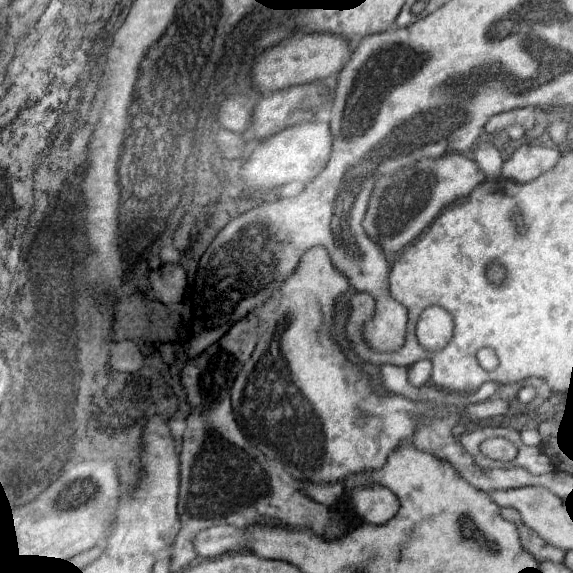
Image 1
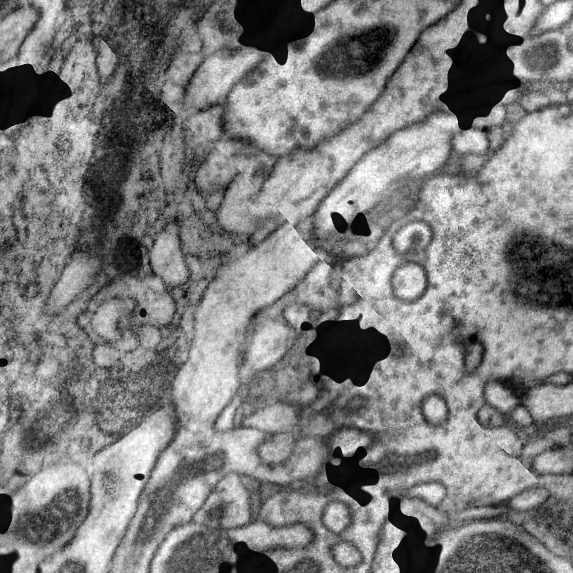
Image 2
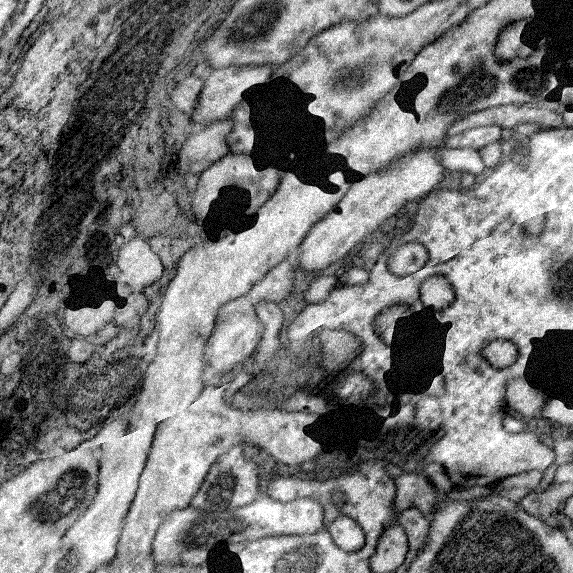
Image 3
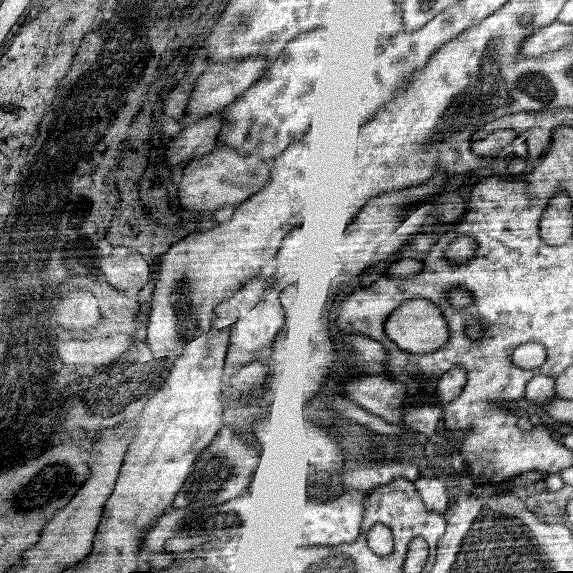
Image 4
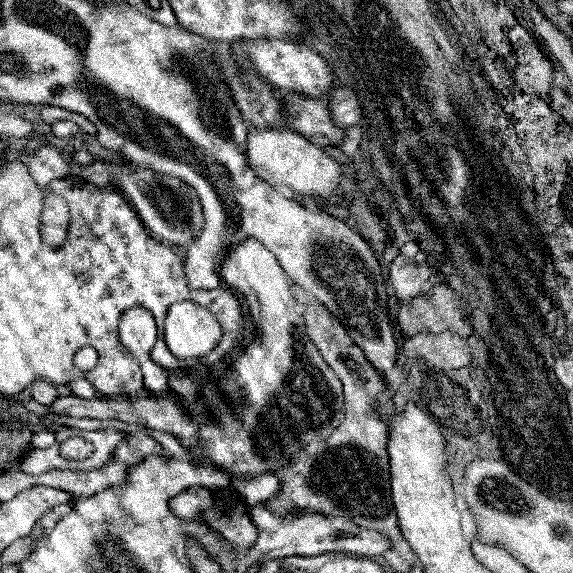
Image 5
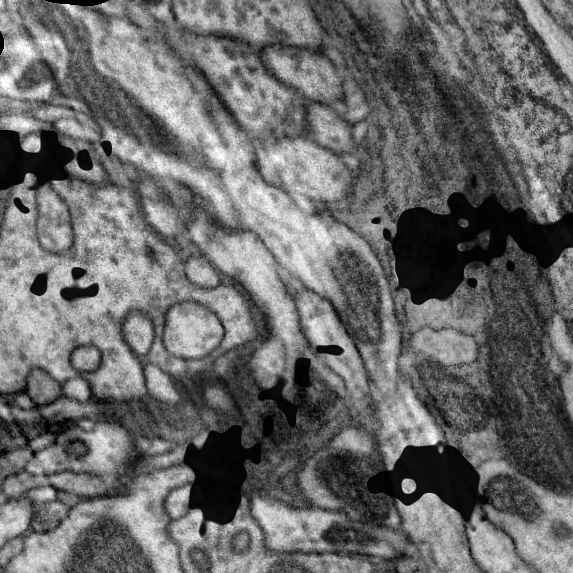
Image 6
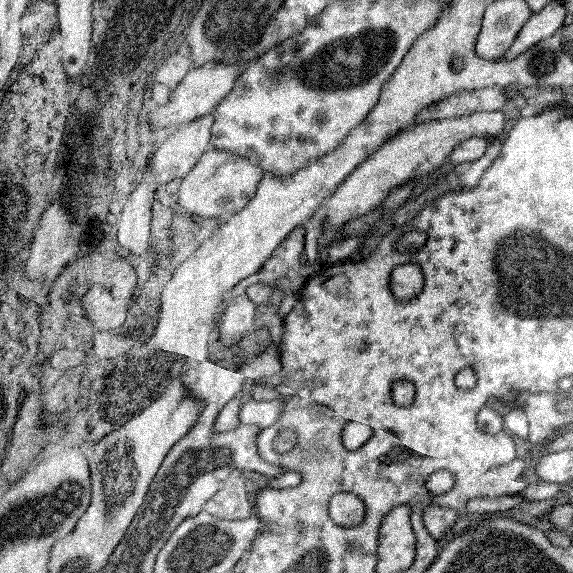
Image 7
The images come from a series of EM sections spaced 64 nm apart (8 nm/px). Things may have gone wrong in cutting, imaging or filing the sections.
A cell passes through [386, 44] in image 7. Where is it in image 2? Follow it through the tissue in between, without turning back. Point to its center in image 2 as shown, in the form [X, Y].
[309, 88]

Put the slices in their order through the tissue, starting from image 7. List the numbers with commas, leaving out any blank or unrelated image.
7, 2, 3, 4, 6, 5, 1

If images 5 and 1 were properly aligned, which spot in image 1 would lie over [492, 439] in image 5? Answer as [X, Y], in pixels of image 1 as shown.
[80, 439]

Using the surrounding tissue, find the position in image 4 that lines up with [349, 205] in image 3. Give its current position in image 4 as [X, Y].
[368, 210]

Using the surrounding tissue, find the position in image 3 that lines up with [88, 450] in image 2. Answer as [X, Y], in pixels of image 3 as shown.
[58, 443]

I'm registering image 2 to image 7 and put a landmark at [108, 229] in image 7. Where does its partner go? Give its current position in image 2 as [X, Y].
[142, 250]

